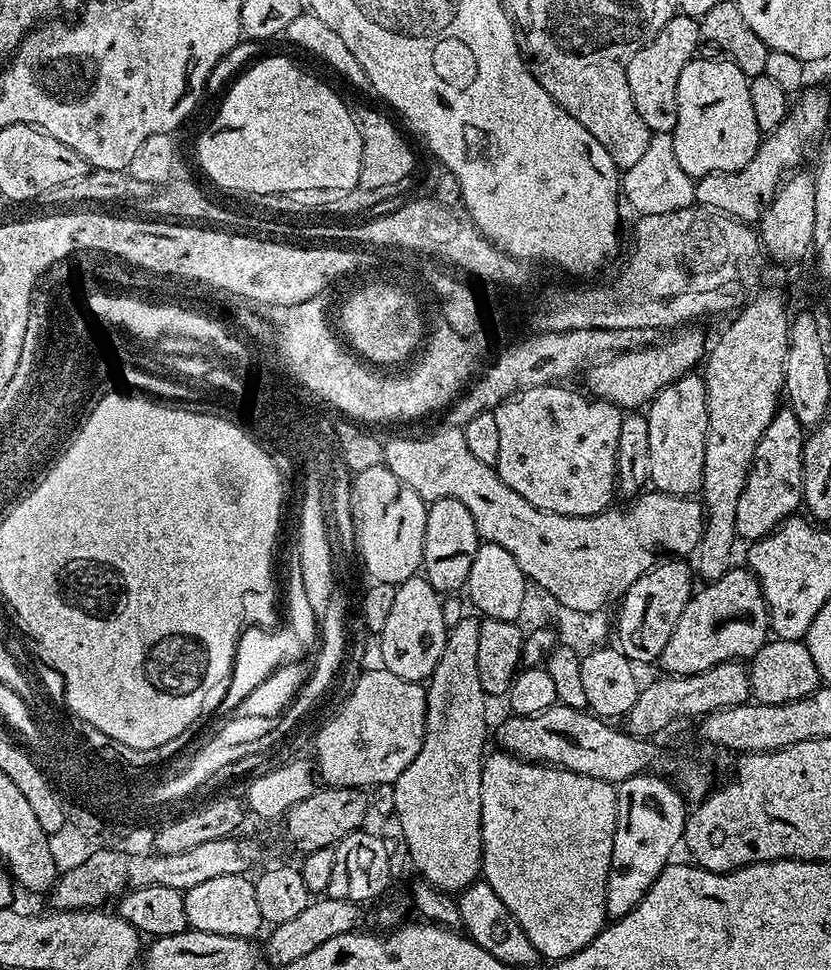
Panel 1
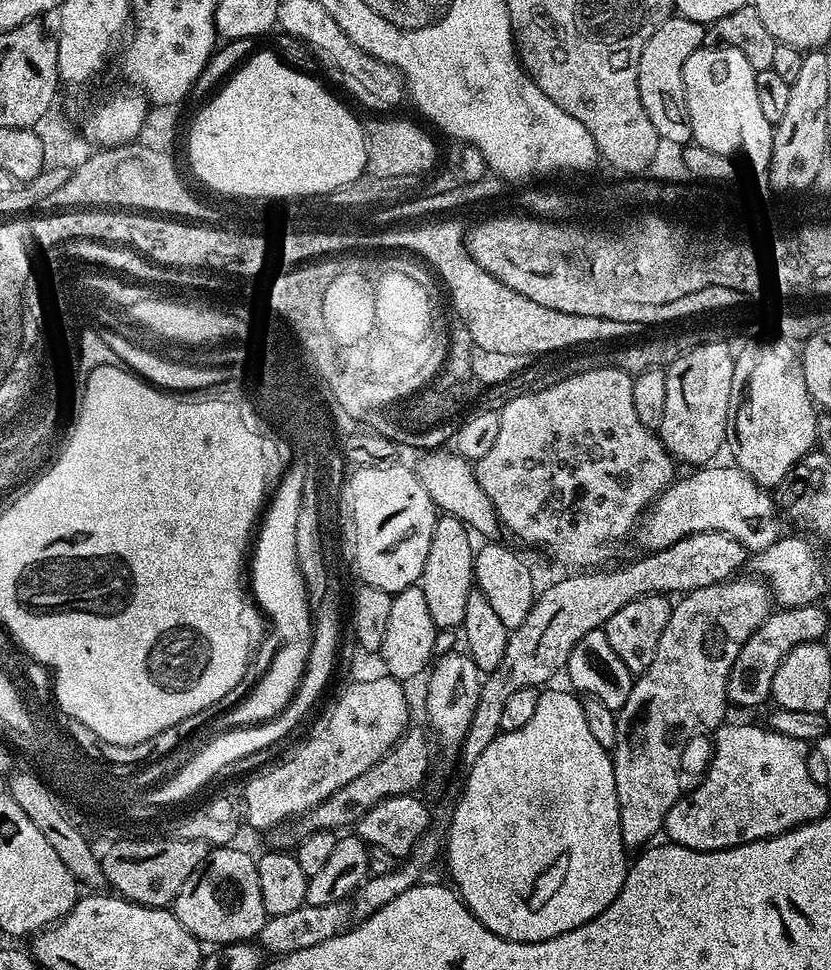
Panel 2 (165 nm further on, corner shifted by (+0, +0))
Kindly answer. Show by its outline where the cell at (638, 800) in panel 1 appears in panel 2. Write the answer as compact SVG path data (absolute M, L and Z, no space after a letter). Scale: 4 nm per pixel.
M740 574L733 579L723 580L714 586L702 586L702 590L685 592L673 603L670 622L666 622L666 630L662 630L662 638L658 638L658 650L654 654L654 662L650 662L648 669L635 677L632 689L630 690L630 698L626 698L626 702L618 709L616 718L616 746L611 749L610 755L612 765L614 766L617 823L622 830L623 842L627 849L632 850L632 848L636 847L636 849L639 849L647 845L650 842L648 840L656 832L658 834L663 829L666 814L675 806L684 790L682 789L682 780L680 778L682 777L682 771L676 766L676 763L682 759L682 753L676 749L680 744L680 735L683 732L708 732L708 734L712 734L715 733L721 724L725 723L724 707L729 707L730 704L728 698L728 679L730 678L730 670L734 666L734 658L738 658L738 650L742 650L742 646L746 646L750 634L754 634L754 630L758 630L758 626L762 626L762 622L767 618L768 613L773 611L774 601L769 585L763 579L744 575Z

